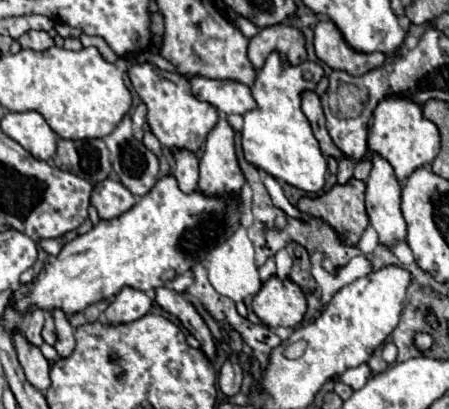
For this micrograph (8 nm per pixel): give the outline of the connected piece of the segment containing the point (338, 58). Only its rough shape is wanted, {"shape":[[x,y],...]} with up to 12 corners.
{"shape":[[332,20],[316,24],[316,56],[362,76],[380,68],[382,52],[350,48]]}

